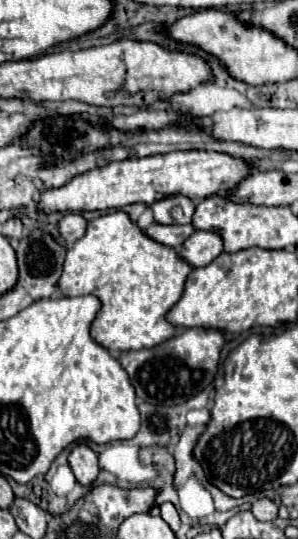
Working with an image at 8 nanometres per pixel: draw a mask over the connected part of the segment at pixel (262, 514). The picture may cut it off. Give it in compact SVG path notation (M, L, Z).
M259 498L253 502L251 512L257 520L275 520L277 518L277 504L269 498Z

